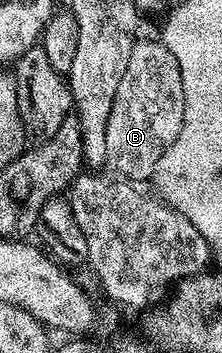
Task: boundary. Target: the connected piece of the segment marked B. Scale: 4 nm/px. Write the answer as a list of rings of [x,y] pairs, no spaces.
[[[134,40],[127,71],[119,79],[111,119],[107,119],[108,164],[118,169],[122,178],[145,183],[152,178],[163,151],[175,143],[183,127],[183,79],[175,55],[160,40]]]

